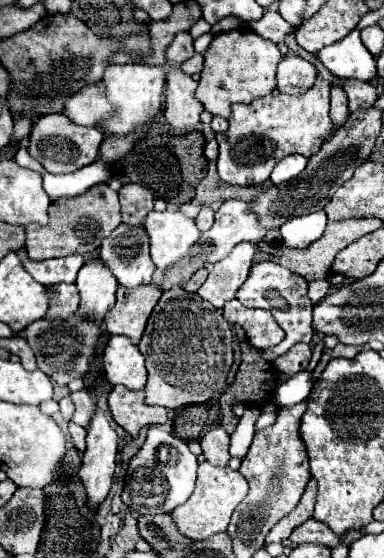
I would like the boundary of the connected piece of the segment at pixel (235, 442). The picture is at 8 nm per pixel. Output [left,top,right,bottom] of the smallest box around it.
[229,409,259,457]

